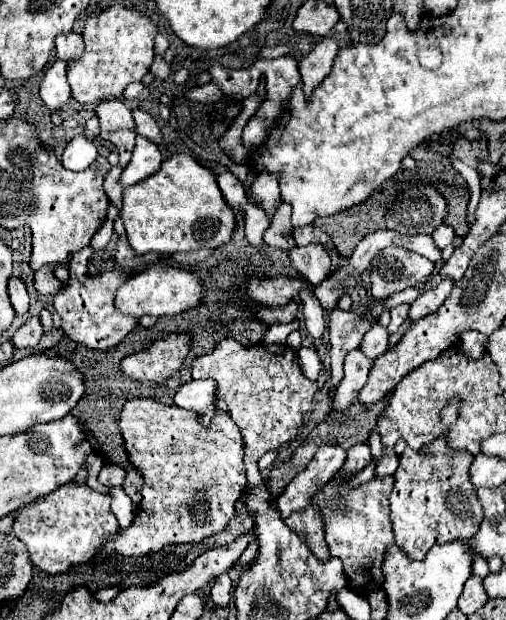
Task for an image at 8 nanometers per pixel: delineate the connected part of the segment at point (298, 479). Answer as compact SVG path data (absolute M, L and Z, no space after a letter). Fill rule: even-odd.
M322 445L308 467L296 475L284 493L274 501L282 519L286 519L292 511L306 509L310 505L310 497L318 491L318 487L326 485L336 471L342 469L346 461L346 449L340 445Z

